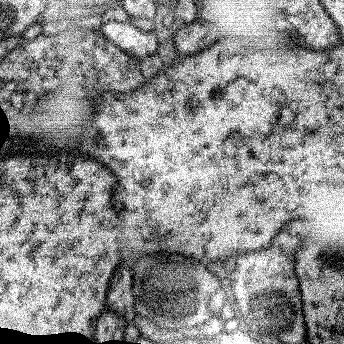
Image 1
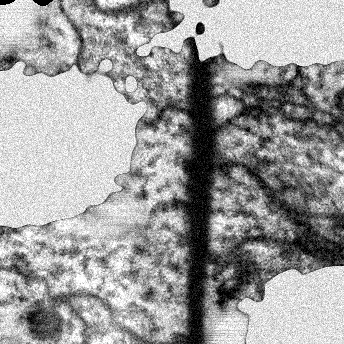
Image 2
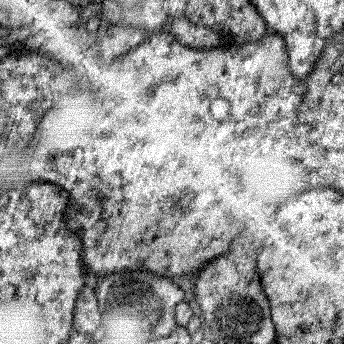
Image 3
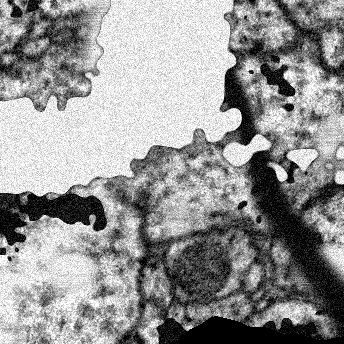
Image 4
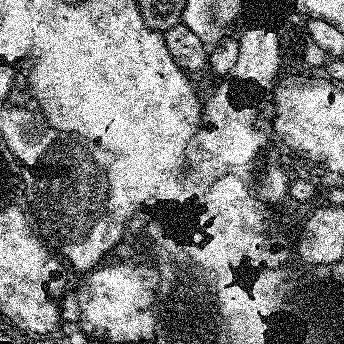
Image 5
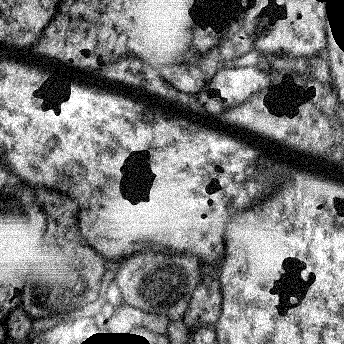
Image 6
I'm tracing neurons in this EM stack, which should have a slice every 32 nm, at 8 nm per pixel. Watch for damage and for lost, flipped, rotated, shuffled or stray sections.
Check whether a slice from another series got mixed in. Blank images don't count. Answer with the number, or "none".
5

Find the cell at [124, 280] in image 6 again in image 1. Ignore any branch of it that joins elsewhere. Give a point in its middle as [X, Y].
[173, 290]

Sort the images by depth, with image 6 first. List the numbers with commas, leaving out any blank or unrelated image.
6, 4, 2, 3, 1

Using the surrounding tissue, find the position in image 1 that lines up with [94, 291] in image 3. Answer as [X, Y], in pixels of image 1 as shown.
[130, 272]

